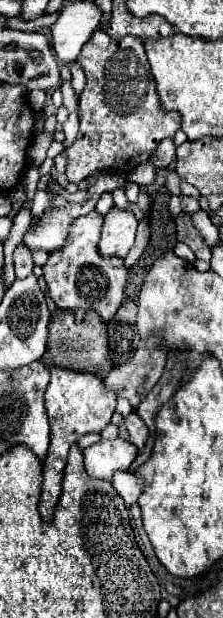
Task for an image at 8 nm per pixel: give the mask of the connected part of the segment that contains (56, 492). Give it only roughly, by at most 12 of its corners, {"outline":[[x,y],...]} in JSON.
{"outline":[[50,368],[50,450],[40,516],[52,520],[70,446],[102,432],[116,394],[94,374]]}

